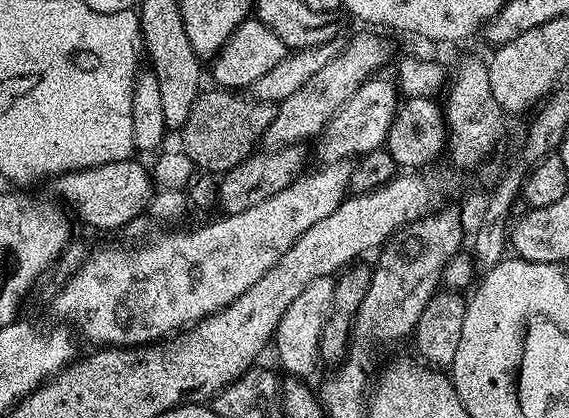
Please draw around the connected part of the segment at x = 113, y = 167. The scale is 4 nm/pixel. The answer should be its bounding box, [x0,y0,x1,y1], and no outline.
[58,161,153,228]

